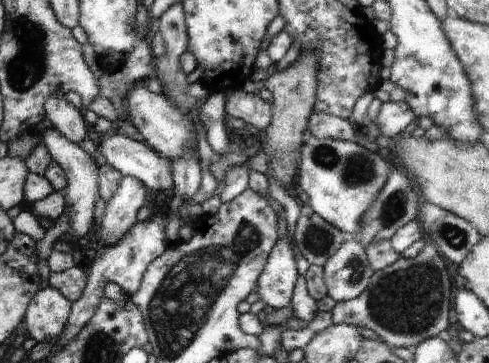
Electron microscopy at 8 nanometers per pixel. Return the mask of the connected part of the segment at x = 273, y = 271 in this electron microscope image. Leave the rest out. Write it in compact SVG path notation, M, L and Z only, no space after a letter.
M288 235L278 239L268 255L256 291L266 307L276 309L292 307L294 284L299 276L294 258L293 241Z

